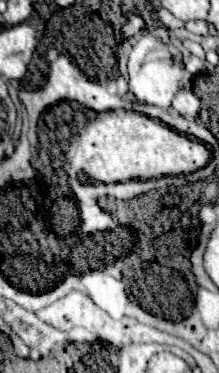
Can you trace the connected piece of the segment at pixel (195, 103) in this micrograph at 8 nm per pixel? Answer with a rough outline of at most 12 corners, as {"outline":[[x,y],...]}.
{"outline":[[190,91],[178,93],[174,111],[184,117],[200,115],[200,99]]}

